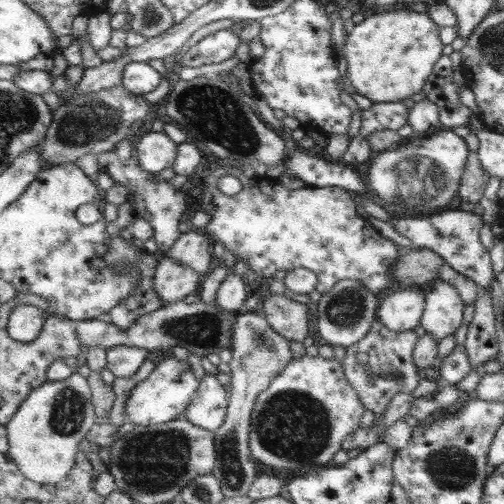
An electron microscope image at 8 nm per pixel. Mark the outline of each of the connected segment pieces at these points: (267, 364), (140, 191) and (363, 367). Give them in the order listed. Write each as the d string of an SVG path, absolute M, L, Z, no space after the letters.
M258 312L235 314L232 324L230 383L227 385L227 411L222 425L212 433L215 452L213 476L220 482L224 498L245 495L256 478L255 463L249 451L250 412L255 397L269 381L293 360L289 340L279 336Z
M107 151L98 155L98 161L102 171L107 172L114 182L119 182L129 190L128 203L132 205L135 217L144 218L152 223L155 231L155 240L159 242L159 250L169 251L182 236L179 230L181 218L187 208L187 194L178 188L174 188L171 182L161 179L155 180L153 173L147 172L137 156L132 155L126 160L121 160L115 151Z
M376 318L361 340L344 347L345 356L339 364L342 366L346 381L357 393L361 404L374 414L374 421L388 408L389 399L394 394L411 392L417 386L419 376L412 361L415 343L416 337L412 329L390 331Z

